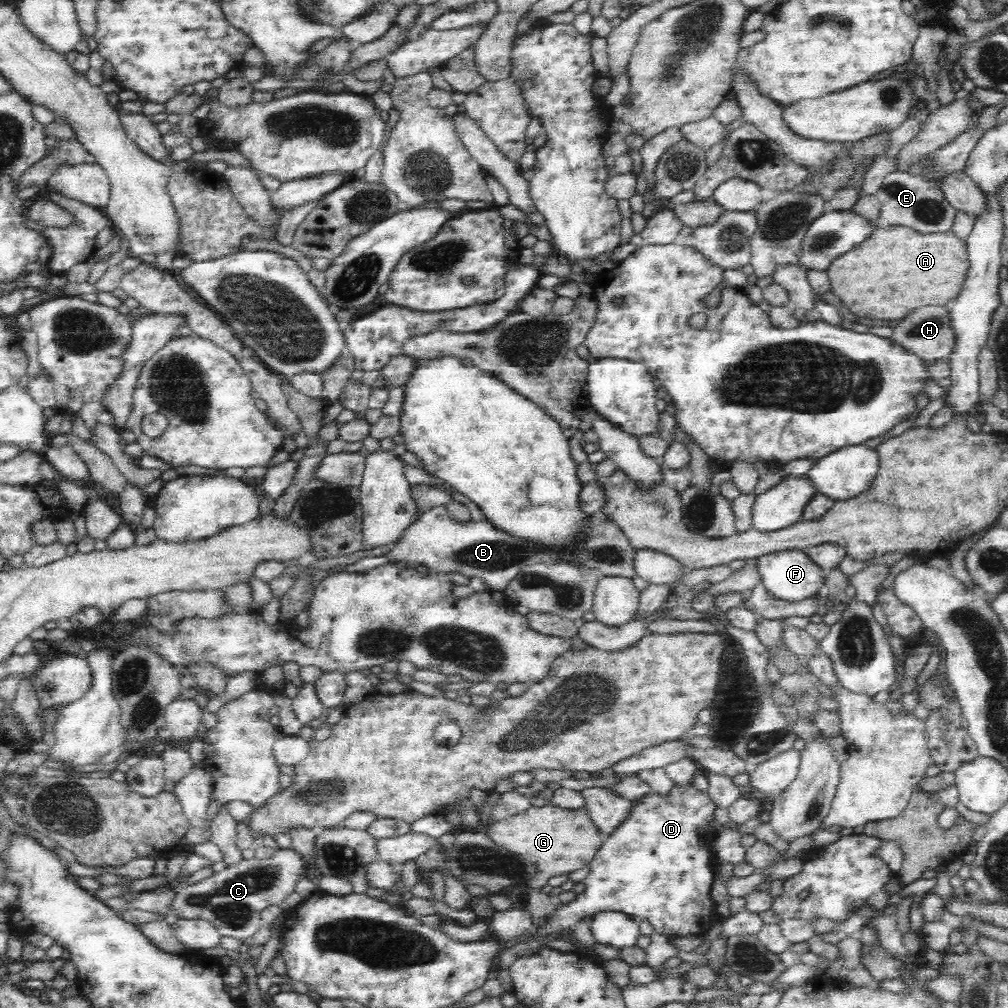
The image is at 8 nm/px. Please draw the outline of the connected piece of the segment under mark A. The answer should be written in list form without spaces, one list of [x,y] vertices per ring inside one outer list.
[[[876,225],[870,238],[866,238],[862,244],[850,251],[834,260],[826,271],[831,282],[832,294],[838,296],[840,302],[860,318],[869,316],[880,320],[900,320],[920,306],[949,304],[963,288],[969,268],[966,239],[961,240],[952,230],[923,234],[907,226],[878,227]]]

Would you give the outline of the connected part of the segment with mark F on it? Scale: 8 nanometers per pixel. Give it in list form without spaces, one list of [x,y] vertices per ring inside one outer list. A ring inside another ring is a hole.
[[[782,550],[772,554],[764,554],[757,558],[756,568],[761,576],[761,582],[766,591],[785,602],[799,602],[813,598],[824,584],[824,571],[802,550]]]

